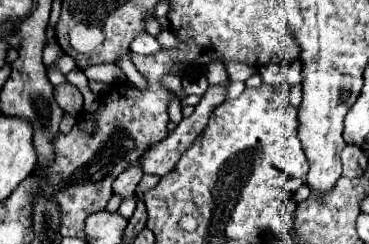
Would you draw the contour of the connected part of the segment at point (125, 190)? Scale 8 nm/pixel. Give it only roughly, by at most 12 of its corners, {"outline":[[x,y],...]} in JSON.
{"outline":[[134,163],[114,181],[114,193],[122,199],[134,195],[142,179],[140,165]]}

